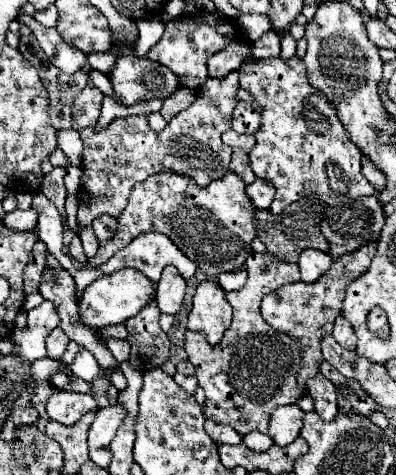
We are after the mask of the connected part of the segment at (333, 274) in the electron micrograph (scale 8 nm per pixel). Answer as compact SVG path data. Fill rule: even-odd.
M366 244L364 248L358 248L352 254L344 254L336 258L330 266L330 270L316 282L306 284L306 282L294 282L288 286L282 286L270 294L264 296L262 300L262 316L264 320L274 326L276 330L282 330L294 338L298 338L304 346L302 354L302 370L298 374L298 384L302 390L306 390L306 380L316 376L320 372L320 362L324 362L324 356L320 352L320 340L332 332L332 322L340 314L342 302L344 302L344 292L352 280L364 274L364 270L370 268L370 262L376 254L374 244Z

